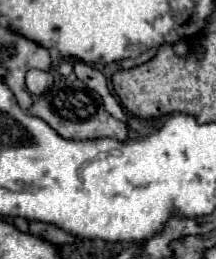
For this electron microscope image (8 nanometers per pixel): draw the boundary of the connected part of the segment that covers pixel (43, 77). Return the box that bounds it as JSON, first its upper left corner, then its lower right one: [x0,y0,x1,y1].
[27,70,53,96]

